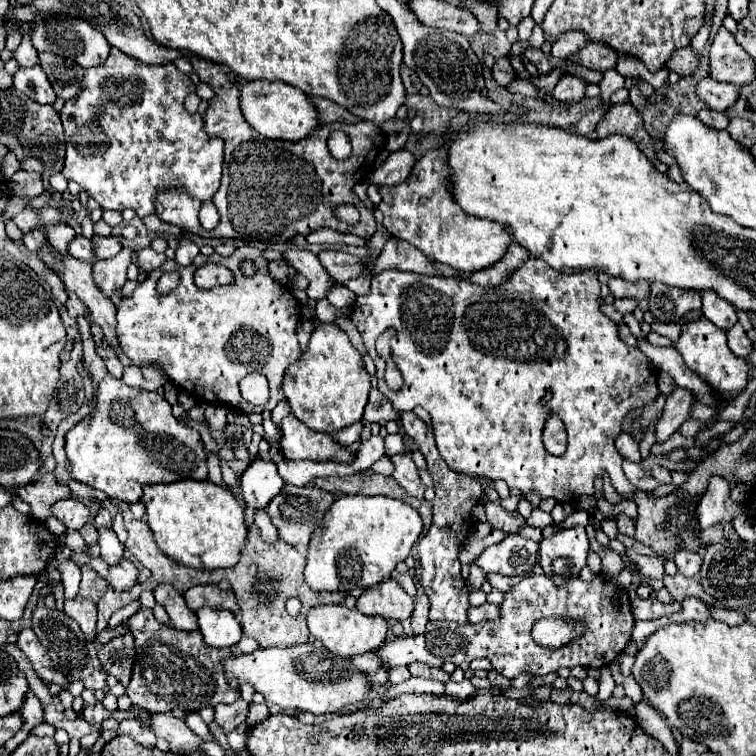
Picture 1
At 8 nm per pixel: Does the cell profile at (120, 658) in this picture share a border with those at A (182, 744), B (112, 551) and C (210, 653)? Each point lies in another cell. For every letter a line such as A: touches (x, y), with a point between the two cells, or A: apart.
A: apart
B: apart
C: touches (134, 657)

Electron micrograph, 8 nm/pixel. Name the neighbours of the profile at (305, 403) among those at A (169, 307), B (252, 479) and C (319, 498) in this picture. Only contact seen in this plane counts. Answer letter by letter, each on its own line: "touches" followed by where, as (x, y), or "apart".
A: touches (283, 379)
B: apart
C: apart

